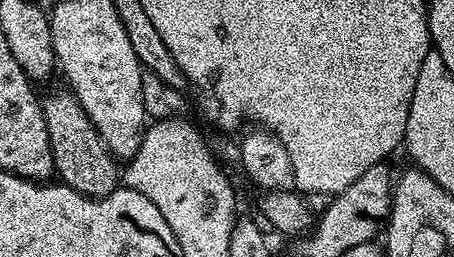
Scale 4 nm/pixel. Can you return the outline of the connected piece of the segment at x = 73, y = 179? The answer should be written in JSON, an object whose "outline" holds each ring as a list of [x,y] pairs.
{"outline":[[[68,90],[53,92],[44,97],[41,109],[47,122],[47,138],[51,138],[53,171],[60,183],[84,196],[100,198],[111,194],[119,186],[118,161],[109,153],[109,147],[95,130],[91,118],[87,118],[75,94]]]}

